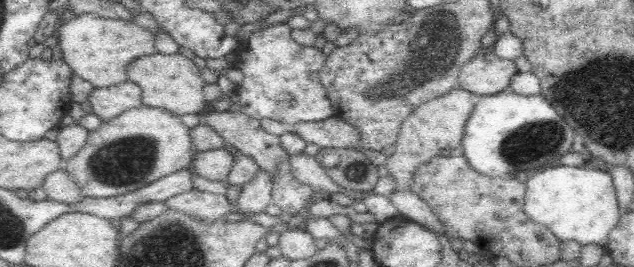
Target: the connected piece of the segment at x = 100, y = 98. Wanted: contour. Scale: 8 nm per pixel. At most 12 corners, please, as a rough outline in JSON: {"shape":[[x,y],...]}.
{"shape":[[129,80],[94,88],[87,102],[103,122],[142,105]]}

